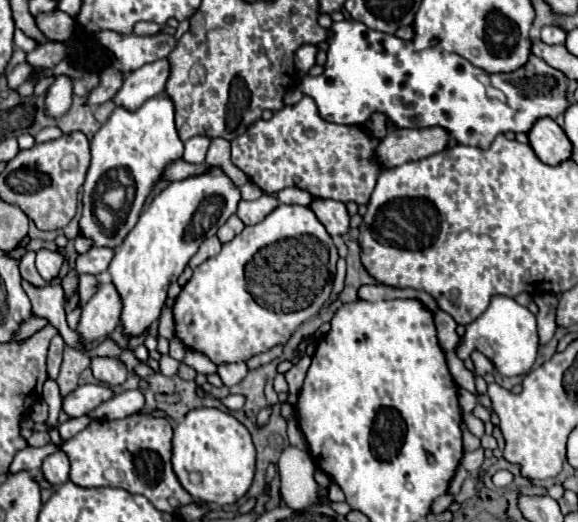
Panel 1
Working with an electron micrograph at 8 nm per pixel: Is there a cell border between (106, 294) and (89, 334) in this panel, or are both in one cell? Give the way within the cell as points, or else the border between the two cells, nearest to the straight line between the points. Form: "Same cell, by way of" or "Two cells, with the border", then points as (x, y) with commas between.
Same cell, by way of (107, 317)

